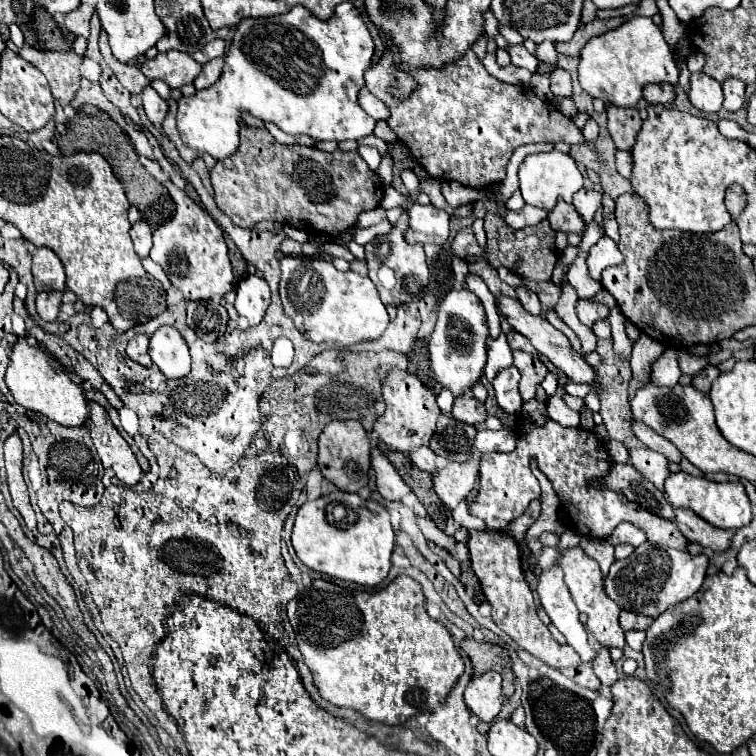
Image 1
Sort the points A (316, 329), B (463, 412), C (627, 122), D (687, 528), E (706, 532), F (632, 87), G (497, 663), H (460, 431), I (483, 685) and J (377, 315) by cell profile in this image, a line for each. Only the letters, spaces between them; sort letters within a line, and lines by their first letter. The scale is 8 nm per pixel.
A J
B
C
D E
F
G
H
I

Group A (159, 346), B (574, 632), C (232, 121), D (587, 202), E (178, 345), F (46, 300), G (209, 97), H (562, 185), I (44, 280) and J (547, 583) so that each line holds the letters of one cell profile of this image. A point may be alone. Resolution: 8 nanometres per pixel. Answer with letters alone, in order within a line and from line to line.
A E
B J
C G
D
F
H
I

